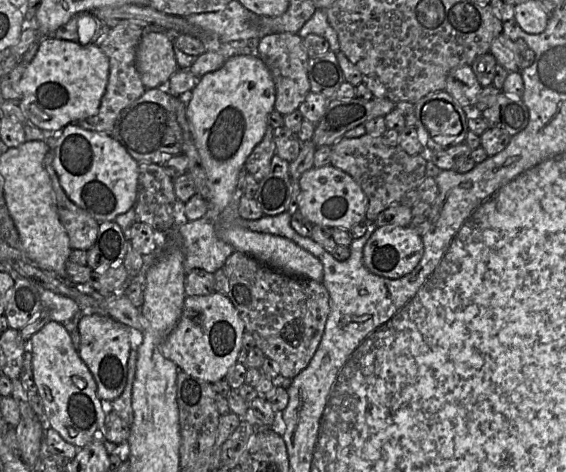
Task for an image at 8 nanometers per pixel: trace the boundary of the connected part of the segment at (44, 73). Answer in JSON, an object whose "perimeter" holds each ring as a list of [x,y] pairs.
{"perimeter":[[[53,37],[42,39],[38,50],[26,67],[19,83],[19,107],[27,119],[36,127],[50,132],[63,130],[69,124],[96,115],[105,93],[109,77],[109,59],[96,44],[81,45]]]}

